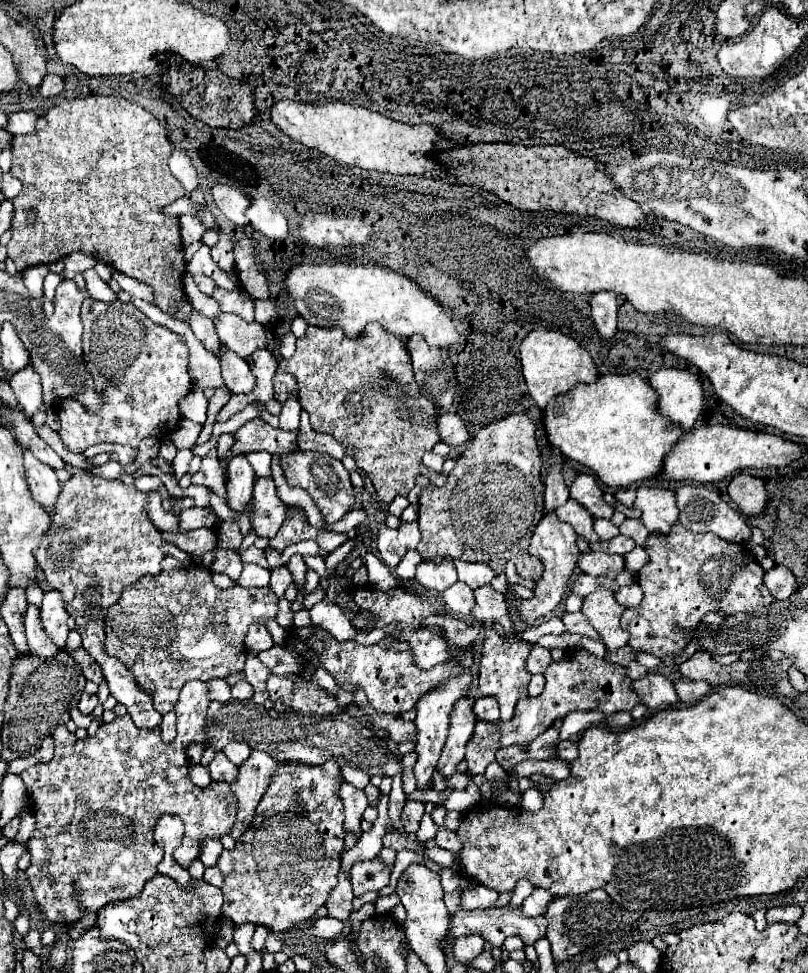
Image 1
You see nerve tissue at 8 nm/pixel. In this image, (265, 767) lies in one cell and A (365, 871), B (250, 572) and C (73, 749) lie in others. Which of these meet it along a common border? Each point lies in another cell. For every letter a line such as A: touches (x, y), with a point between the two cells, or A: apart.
A: apart
B: apart
C: touches (236, 806)

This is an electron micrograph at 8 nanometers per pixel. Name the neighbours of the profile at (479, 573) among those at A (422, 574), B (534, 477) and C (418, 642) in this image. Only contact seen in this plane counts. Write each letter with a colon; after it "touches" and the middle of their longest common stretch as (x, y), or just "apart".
A: touches (454, 567)
B: touches (476, 563)
C: apart

